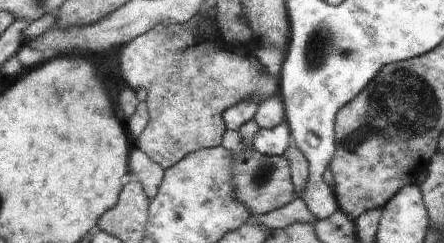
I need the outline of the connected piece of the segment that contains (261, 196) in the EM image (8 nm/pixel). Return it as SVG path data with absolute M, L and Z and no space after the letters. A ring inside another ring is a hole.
M225 130L222 146L236 155L233 170L237 201L252 211L251 217L265 215L296 199L291 163L284 155L268 156L259 153L253 146L245 145L241 132L237 130Z

